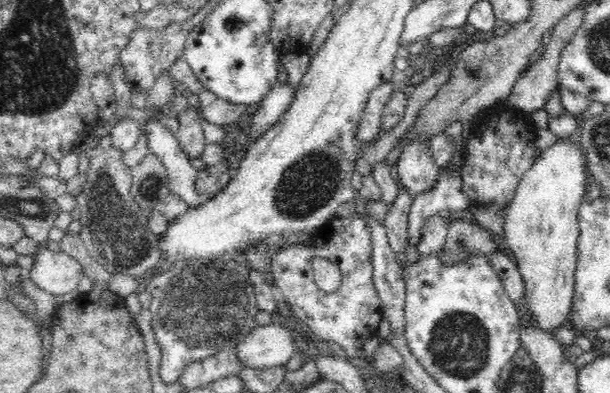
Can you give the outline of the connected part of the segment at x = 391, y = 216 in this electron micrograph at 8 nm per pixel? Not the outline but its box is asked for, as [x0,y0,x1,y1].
[383,184,413,269]

